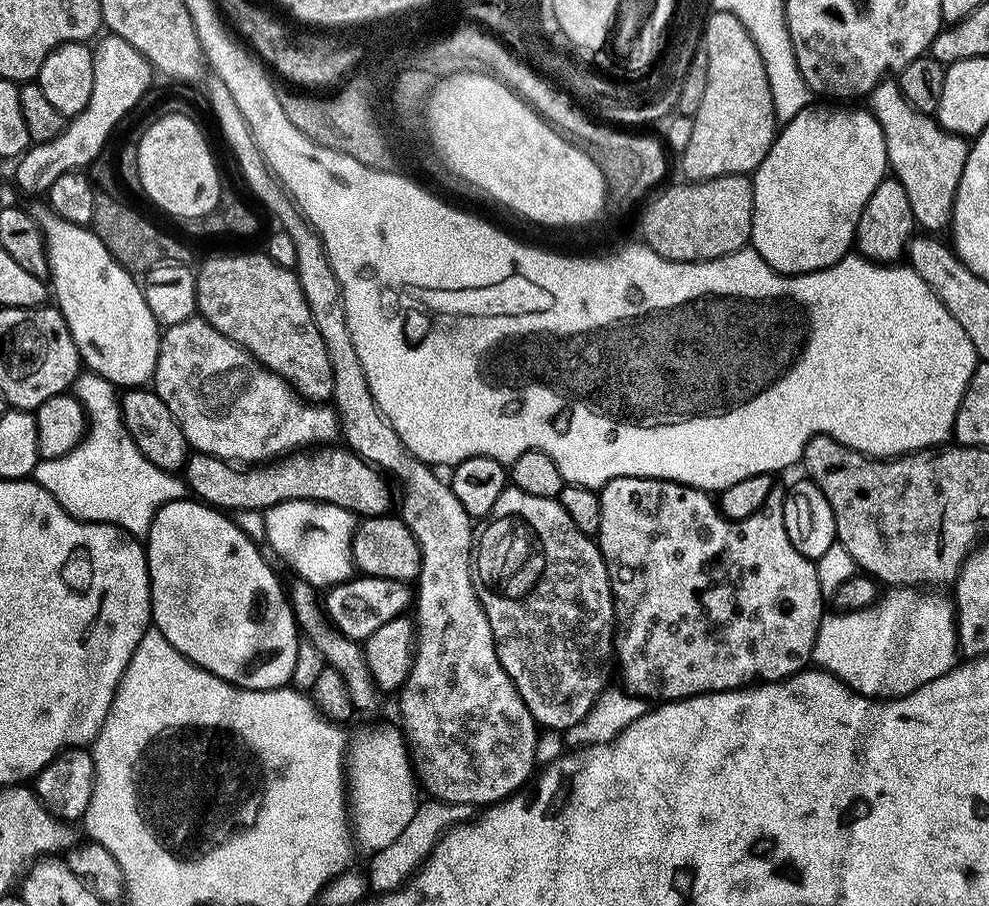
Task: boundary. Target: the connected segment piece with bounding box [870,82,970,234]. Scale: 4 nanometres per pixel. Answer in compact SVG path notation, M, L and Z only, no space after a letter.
M882 83L872 91L870 111L882 126L884 137L888 140L888 163L895 179L900 180L902 186L906 186L906 194L910 194L910 206L914 210L917 225L925 233L940 234L943 228L947 229L952 223L952 209L956 205L956 192L959 190L964 177L964 167L968 161L970 144L964 138L949 138L938 127L935 119L929 118L927 115L924 115L925 117L919 116L908 105L909 97L907 95L904 97L900 93L899 86L892 83Z

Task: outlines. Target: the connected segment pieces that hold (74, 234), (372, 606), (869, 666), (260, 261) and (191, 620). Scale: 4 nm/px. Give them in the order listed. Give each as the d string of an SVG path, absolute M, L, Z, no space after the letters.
M55 214L49 215L49 220L43 221L42 227L48 245L48 266L50 284L54 289L54 304L70 326L70 334L80 348L83 367L89 373L109 380L120 390L140 390L151 385L160 357L162 325L154 318L137 277L114 259L108 247L96 237L95 231L77 228L65 220L59 220Z
M353 578L347 584L335 585L328 593L328 616L332 619L332 628L349 642L366 642L378 630L382 630L382 626L386 626L390 622L401 619L405 615L404 612L408 607L413 607L414 592L408 584L399 584L393 580L374 580L371 578Z
M897 588L888 593L877 602L872 608L867 608L861 612L848 612L840 616L829 615L824 623L820 626L820 633L816 639L816 649L812 652L812 664L817 669L829 672L831 676L836 677L837 680L842 681L843 684L848 685L854 692L860 693L861 696L875 698L881 702L885 700L898 700L901 696L909 696L914 694L922 686L926 686L930 682L934 682L938 678L942 678L958 664L958 629L956 626L957 613L954 611L953 605L943 600L943 595L928 594L932 596L923 596L923 591L913 590L911 588Z
M266 254L260 256L216 256L213 260L208 260L204 264L204 269L199 269L196 277L196 303L198 312L203 319L208 321L210 326L214 326L223 336L230 338L238 346L242 346L251 356L255 356L265 368L272 372L277 372L283 380L287 380L297 392L303 394L309 401L324 402L332 396L334 386L334 370L330 362L330 350L326 350L326 342L322 338L322 330L318 328L318 322L314 320L314 314L310 310L310 302L300 285L300 278L295 271L290 268L279 268Z
M192 498L173 500L165 506L154 518L152 529L146 537L148 573L152 579L152 623L155 631L161 632L166 642L170 642L170 646L174 646L174 650L178 650L178 654L185 656L192 664L197 664L201 670L216 676L219 680L225 680L236 688L243 688L245 692L275 692L277 688L289 687L293 683L292 675L300 664L300 636L296 633L298 617L286 595L286 588L280 585L275 570L264 561L260 547L257 541L251 540L244 533L244 529L231 515Z

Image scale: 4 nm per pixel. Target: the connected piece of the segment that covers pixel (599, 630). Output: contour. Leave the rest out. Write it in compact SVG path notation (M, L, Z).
M511 486L505 488L502 498L494 505L494 510L478 528L478 543L474 548L474 567L472 569L472 581L474 590L482 604L482 610L490 622L490 630L496 639L498 658L506 670L506 674L512 680L530 714L535 718L541 729L549 728L552 732L560 734L568 733L578 722L582 722L592 713L592 708L597 700L604 695L608 684L608 672L604 667L613 663L616 650L616 602L612 595L612 580L608 577L608 564L604 561L604 555L600 552L600 545L593 537L580 532L580 527L566 514L566 510L560 505L559 500L550 498L534 498L534 494L526 494L522 490Z

